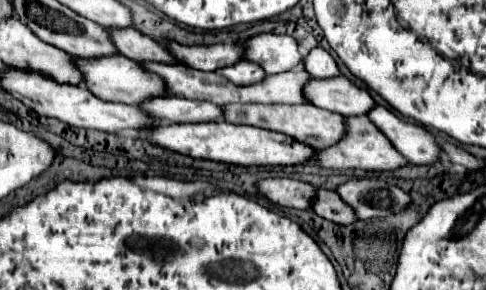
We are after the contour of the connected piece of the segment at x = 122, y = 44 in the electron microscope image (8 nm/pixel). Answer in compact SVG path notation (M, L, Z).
M108 30L120 54L136 60L136 62L162 62L162 64L178 64L176 56L160 42L152 40L150 36L134 30Z

